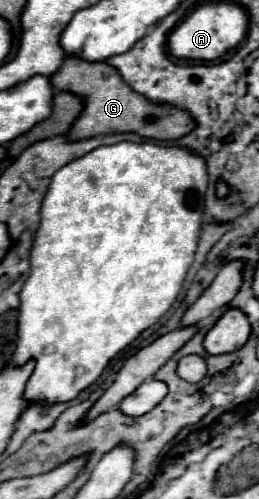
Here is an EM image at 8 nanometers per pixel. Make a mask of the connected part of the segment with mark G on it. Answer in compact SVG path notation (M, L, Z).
M65 58L61 68L51 76L51 86L55 90L77 94L83 100L83 110L67 134L67 140L73 142L109 132L135 132L153 140L177 140L189 134L195 126L193 118L189 118L185 110L153 104L141 94L131 94L131 88L123 82L117 70L107 66L107 62L81 62L81 58Z

